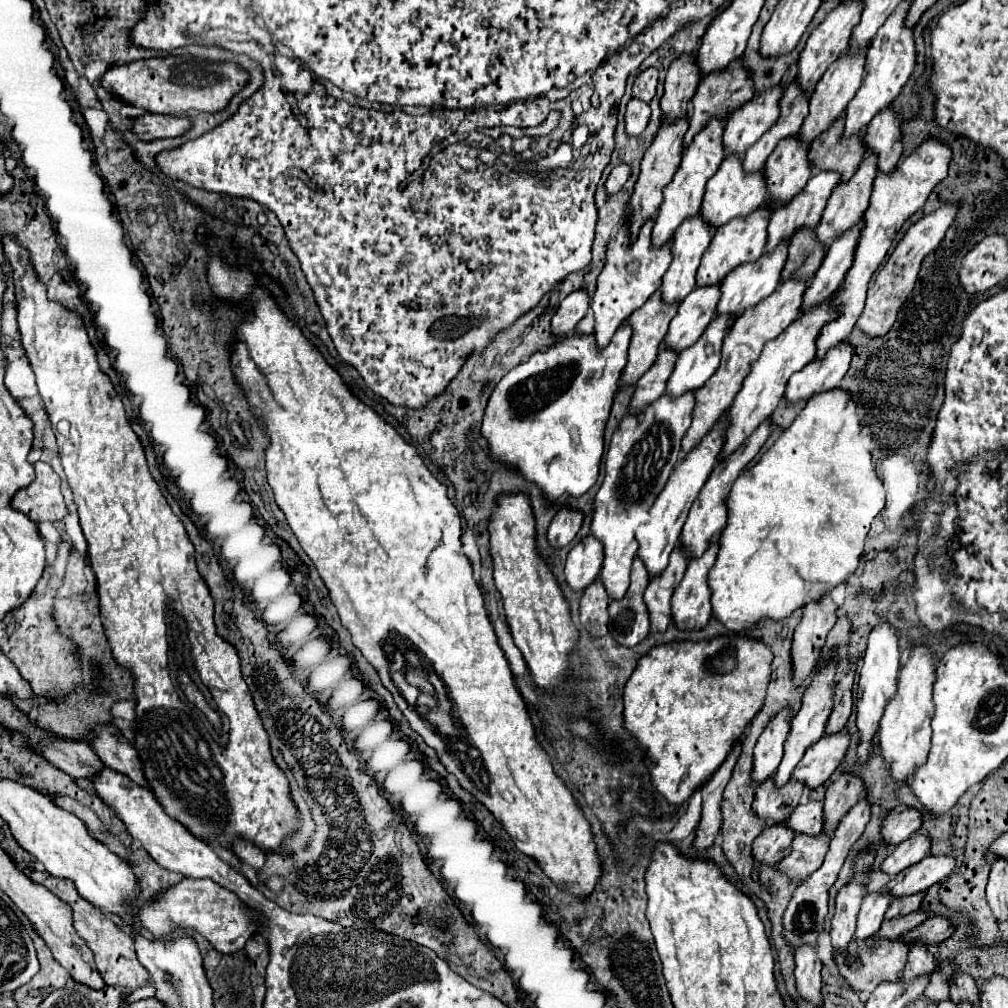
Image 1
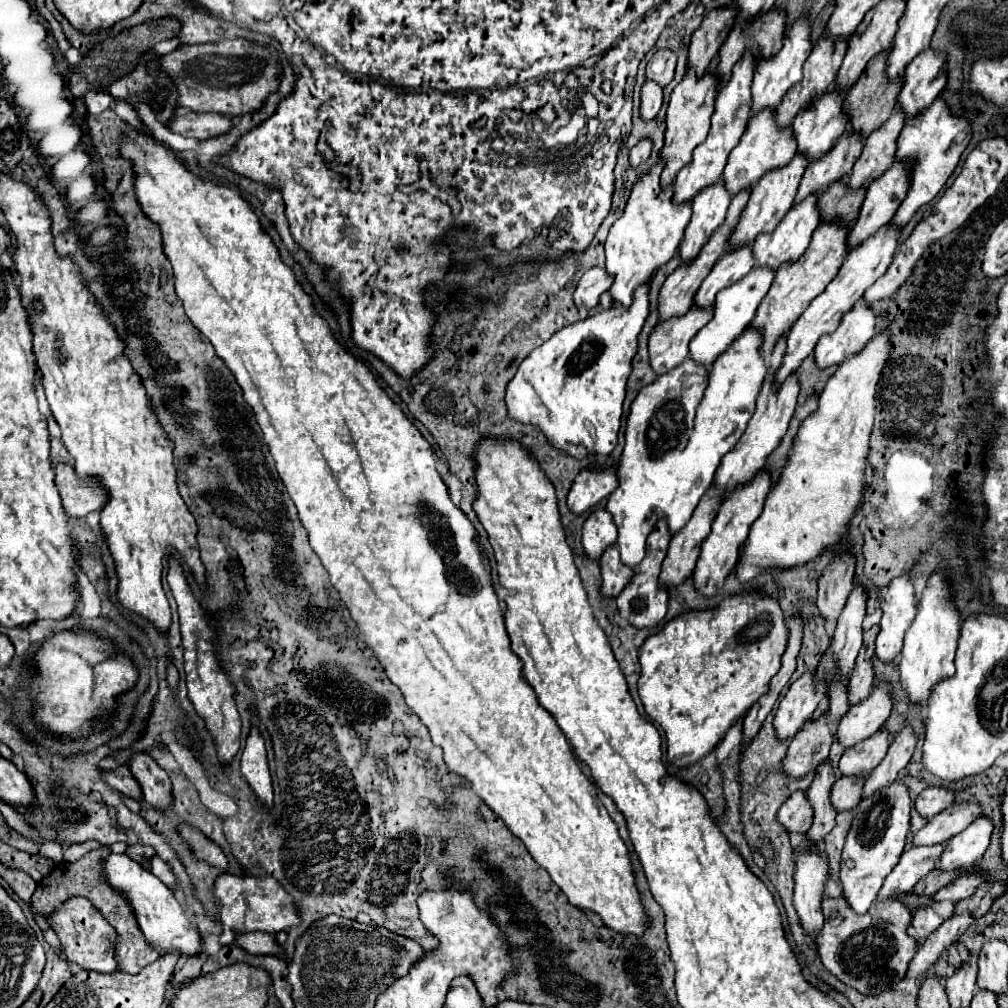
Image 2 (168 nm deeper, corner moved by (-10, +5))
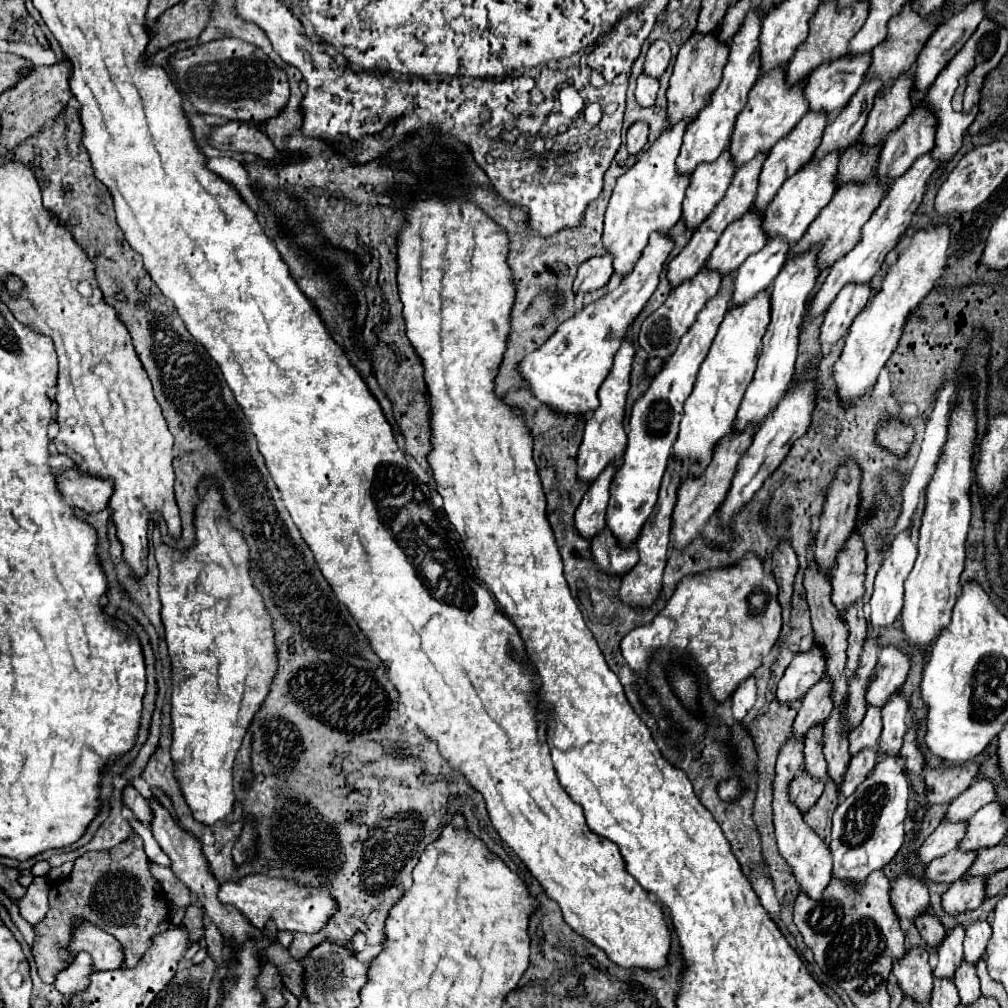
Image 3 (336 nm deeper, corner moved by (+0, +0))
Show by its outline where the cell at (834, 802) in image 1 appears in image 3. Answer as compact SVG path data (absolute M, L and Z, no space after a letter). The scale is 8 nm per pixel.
M868 707L862 723L850 733L850 755L858 755L866 747L876 747L878 739L882 733L882 719L880 719L880 709Z

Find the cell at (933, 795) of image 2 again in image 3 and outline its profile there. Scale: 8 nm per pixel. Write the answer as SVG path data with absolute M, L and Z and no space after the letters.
M962 765L962 767L948 767L948 769L926 769L926 805L940 805L950 803L956 799L974 779L976 765Z

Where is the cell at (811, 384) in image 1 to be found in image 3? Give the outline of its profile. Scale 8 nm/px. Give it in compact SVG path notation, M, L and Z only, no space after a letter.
M846 285L830 309L824 315L824 323L820 327L820 345L836 345L842 337L846 337L848 327L854 317L866 309L870 301L870 285Z

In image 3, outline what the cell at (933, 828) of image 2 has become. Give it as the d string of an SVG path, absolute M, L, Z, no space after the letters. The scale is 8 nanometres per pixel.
M974 781L962 795L958 795L944 819L946 821L968 821L980 807L992 803L996 797L996 791L994 791L994 785L990 781Z

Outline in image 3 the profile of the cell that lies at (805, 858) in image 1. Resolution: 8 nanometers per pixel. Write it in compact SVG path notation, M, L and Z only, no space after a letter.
M822 725L810 729L804 739L804 771L810 773L812 777L824 779L828 775L826 761L822 755Z

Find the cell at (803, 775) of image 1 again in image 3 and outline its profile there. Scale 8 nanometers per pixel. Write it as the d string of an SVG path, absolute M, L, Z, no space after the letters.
M884 647L878 655L878 665L874 667L874 675L870 677L864 693L866 705L882 709L886 701L902 689L908 669L910 661L902 651L896 647Z

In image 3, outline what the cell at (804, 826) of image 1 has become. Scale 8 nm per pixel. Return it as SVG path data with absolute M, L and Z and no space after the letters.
M864 749L856 757L852 757L852 761L848 765L848 771L844 773L840 789L838 789L840 799L850 797L862 785L862 781L866 781L866 777L872 773L874 765L876 765L876 753L874 753L874 749Z

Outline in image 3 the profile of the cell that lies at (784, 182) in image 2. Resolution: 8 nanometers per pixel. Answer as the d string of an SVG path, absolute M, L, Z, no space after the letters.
M808 113L806 117L802 117L798 127L792 129L790 135L786 135L782 141L778 141L778 145L774 145L774 149L768 153L768 157L762 165L760 177L758 177L758 191L756 191L756 199L752 205L756 211L764 211L766 205L774 199L774 195L782 187L782 183L786 181L786 177L792 177L798 169L802 169L812 159L816 147L820 145L826 123L828 123L828 119L822 113Z

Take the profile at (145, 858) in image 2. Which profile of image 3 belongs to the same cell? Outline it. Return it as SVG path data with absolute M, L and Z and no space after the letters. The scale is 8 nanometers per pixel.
M138 835L116 845L112 851L84 853L74 861L72 873L50 887L50 909L44 921L34 925L38 941L34 941L32 955L36 959L38 975L44 983L54 983L54 975L68 967L75 955L66 953L66 945L72 936L77 919L86 919L106 933L114 935L124 951L122 969L138 965L146 949L150 949L154 937L170 927L168 905L160 895L160 885L152 879L148 871L148 857L144 853L144 843Z

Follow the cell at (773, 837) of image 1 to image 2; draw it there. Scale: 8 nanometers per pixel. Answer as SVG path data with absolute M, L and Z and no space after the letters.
M802 790L790 794L778 812L778 820L788 832L808 832L812 826L812 806Z

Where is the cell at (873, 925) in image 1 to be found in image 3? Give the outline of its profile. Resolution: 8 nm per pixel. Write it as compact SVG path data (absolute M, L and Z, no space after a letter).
M942 821L936 831L922 843L922 847L916 853L916 861L920 865L928 865L934 857L942 857L948 851L956 849L962 835L966 831L966 823L948 823Z

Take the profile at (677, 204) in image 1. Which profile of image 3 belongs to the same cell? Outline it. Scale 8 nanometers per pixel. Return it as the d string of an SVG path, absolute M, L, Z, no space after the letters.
M750 11L750 15L744 19L740 31L730 41L728 63L724 67L724 75L722 75L722 81L720 81L718 89L712 93L710 103L698 113L694 123L690 123L686 133L684 133L684 143L682 143L678 161L676 161L680 175L692 175L698 165L716 161L722 155L722 151L730 145L730 133L734 131L736 117L744 109L748 93L758 79L758 67L760 67L758 35L760 35L760 17L756 17Z

